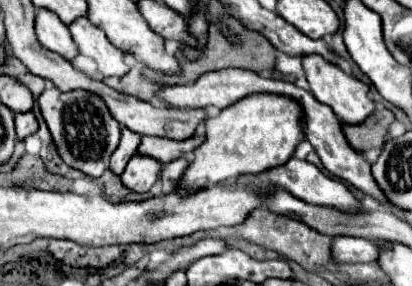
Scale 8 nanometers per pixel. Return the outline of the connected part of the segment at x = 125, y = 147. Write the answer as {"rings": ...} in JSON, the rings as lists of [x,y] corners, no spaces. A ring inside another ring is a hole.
{"rings":[[[122,128],[120,144],[118,144],[118,148],[114,150],[112,160],[110,160],[110,170],[112,170],[112,172],[116,172],[116,174],[122,174],[122,172],[124,172],[124,168],[126,168],[128,160],[136,154],[140,140],[142,140],[142,136],[140,136],[140,134],[130,132],[130,130]]]}

